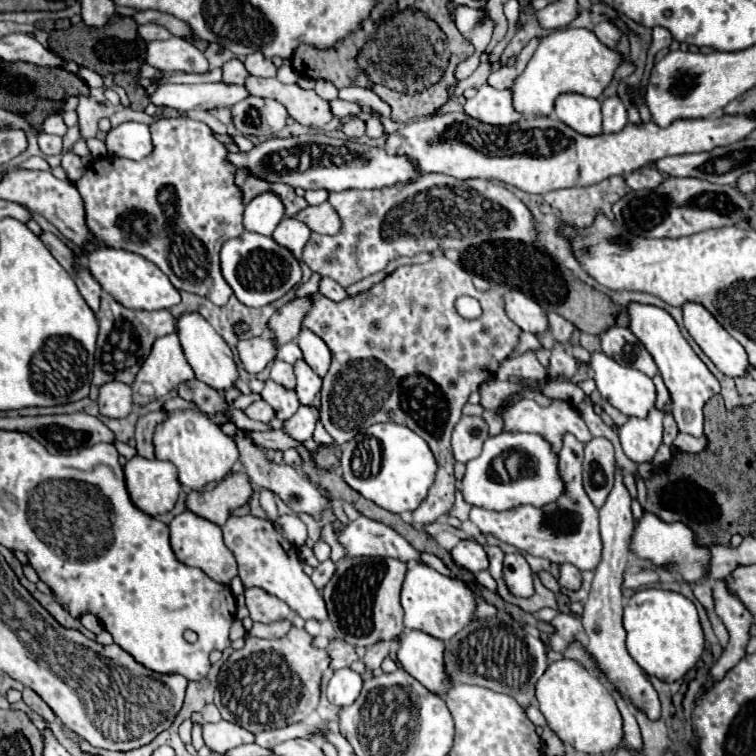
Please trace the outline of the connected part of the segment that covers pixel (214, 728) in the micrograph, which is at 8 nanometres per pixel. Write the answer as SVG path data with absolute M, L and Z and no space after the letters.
M221 719L219 723L205 723L203 725L203 739L211 751L227 753L229 749L235 749L243 743L253 743L255 735L235 723Z

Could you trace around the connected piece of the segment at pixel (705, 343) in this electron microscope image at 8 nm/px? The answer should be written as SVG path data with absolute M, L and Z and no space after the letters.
M685 303L683 321L693 341L723 375L737 379L749 373L749 357L743 345L735 341L705 307L697 303Z

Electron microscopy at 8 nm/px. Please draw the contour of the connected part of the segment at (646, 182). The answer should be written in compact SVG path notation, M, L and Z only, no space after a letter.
M645 165L641 169L635 169L633 173L627 173L623 181L631 189L655 189L663 181L663 177L655 167Z

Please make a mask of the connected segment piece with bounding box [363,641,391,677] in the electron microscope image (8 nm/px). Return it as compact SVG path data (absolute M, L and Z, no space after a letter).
M379 641L377 645L371 645L363 657L365 665L367 665L367 677L371 677L371 671L377 669L381 665L381 661L389 655L389 641Z

